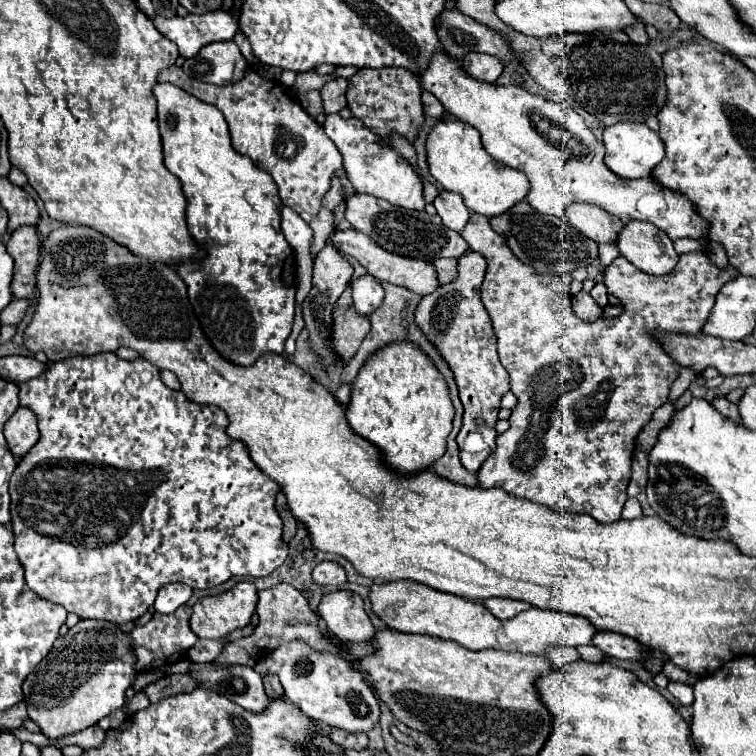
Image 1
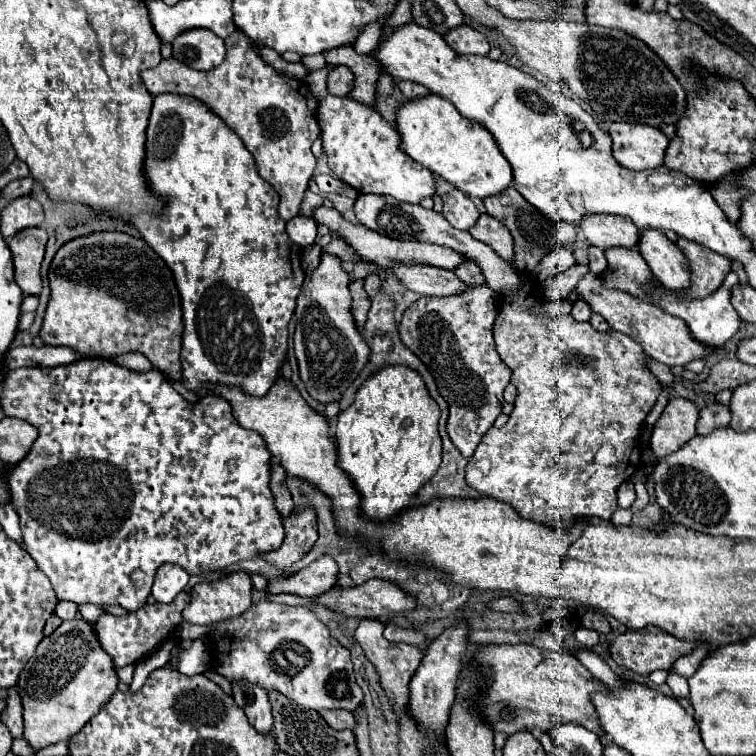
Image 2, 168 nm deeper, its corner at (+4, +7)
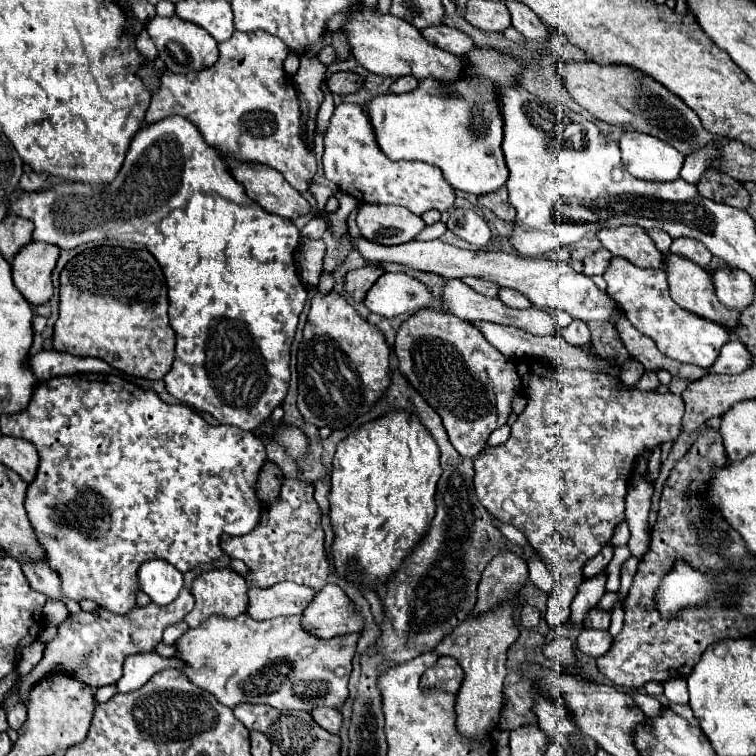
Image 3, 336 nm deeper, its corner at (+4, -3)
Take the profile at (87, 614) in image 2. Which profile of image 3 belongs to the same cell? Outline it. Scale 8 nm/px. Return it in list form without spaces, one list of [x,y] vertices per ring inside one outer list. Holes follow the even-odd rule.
[[[23,559],[21,561],[21,569],[23,569],[25,577],[29,579],[29,583],[31,583],[31,587],[35,591],[45,593],[49,599],[63,601],[69,607],[71,613],[79,613],[81,611],[81,607],[77,603],[61,597],[61,593],[59,593],[59,577],[57,577],[55,571],[51,571],[51,567],[47,565],[45,559],[37,559],[37,561],[35,559],[31,559],[31,561]]]

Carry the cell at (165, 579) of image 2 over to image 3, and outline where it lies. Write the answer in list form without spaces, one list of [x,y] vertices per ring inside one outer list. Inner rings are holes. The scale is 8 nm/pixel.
[[[153,559],[149,563],[143,563],[139,569],[139,581],[143,587],[143,593],[151,597],[157,605],[169,605],[175,597],[179,597],[183,589],[183,575],[171,567],[171,563]]]

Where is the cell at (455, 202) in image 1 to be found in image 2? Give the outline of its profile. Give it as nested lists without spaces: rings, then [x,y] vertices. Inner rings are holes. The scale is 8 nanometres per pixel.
[[[451,191],[449,195],[443,197],[443,217],[461,231],[469,231],[475,221],[479,219],[479,209],[475,207],[475,203],[461,191]]]

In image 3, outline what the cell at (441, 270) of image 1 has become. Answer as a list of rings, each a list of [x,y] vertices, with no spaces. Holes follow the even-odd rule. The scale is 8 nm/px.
[[[465,277],[463,279],[473,291],[481,293],[481,295],[487,295],[487,297],[497,297],[497,289],[499,285],[497,283],[489,283],[485,279],[477,279],[477,277]]]

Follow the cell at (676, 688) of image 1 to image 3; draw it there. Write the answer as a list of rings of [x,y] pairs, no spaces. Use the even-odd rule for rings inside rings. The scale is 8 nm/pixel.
[[[669,679],[663,683],[665,687],[665,697],[671,703],[689,703],[689,693],[687,693],[687,681],[685,679]]]

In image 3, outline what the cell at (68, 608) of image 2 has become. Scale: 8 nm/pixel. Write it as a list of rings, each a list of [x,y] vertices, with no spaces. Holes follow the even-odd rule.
[[[49,601],[45,605],[45,609],[43,609],[43,615],[53,625],[61,625],[61,623],[65,623],[69,619],[69,611],[67,611],[63,601]]]

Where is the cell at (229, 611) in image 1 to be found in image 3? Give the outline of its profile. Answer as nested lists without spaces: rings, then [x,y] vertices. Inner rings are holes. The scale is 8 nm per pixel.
[[[217,569],[203,573],[193,583],[195,607],[185,615],[189,627],[199,627],[207,617],[219,615],[225,619],[235,619],[247,613],[247,581],[233,569]]]

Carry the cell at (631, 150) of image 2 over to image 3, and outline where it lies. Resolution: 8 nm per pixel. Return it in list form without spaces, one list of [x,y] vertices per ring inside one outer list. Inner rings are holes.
[[[637,131],[621,135],[621,159],[625,169],[645,181],[673,181],[683,167],[683,155],[669,143]]]

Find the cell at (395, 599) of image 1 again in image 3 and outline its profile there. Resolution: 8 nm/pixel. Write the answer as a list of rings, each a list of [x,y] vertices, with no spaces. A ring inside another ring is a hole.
[[[327,583],[303,611],[303,627],[315,637],[359,633],[363,615],[339,585]]]

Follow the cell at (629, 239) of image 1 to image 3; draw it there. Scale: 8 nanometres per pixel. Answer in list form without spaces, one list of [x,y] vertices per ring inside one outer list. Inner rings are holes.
[[[669,253],[669,255],[663,257],[663,271],[667,273],[669,295],[671,295],[671,299],[673,299],[679,307],[683,307],[683,309],[687,309],[687,311],[691,311],[691,313],[695,313],[695,315],[701,315],[701,317],[705,317],[705,319],[711,319],[711,321],[715,321],[715,323],[721,323],[721,325],[725,325],[729,331],[735,329],[739,313],[737,313],[737,311],[731,311],[731,309],[725,309],[725,307],[719,303],[719,299],[717,299],[717,295],[715,295],[715,289],[713,289],[713,283],[711,283],[711,277],[709,277],[709,273],[707,273],[705,269],[697,267],[697,265],[691,263],[689,259],[683,259],[681,255]]]

